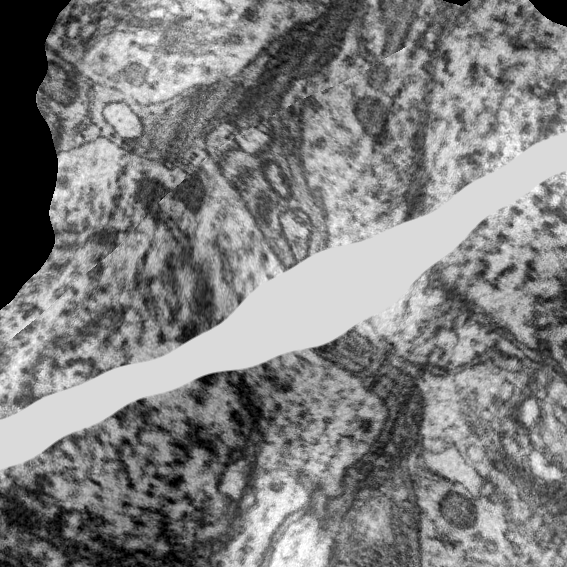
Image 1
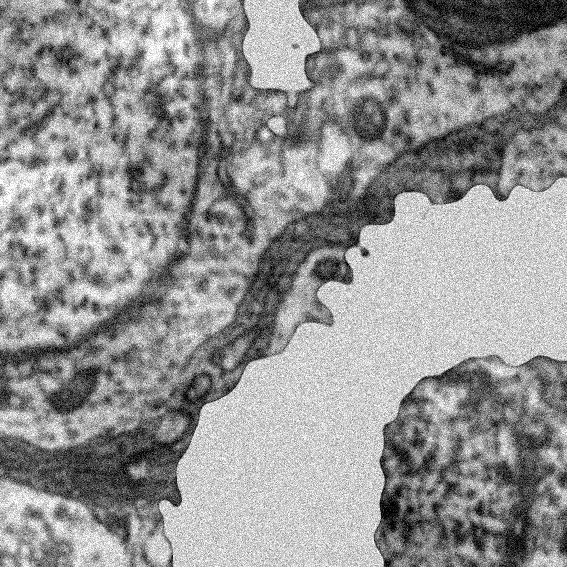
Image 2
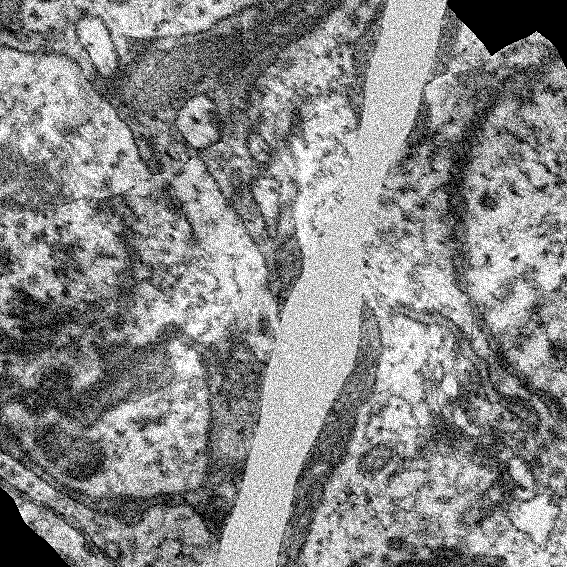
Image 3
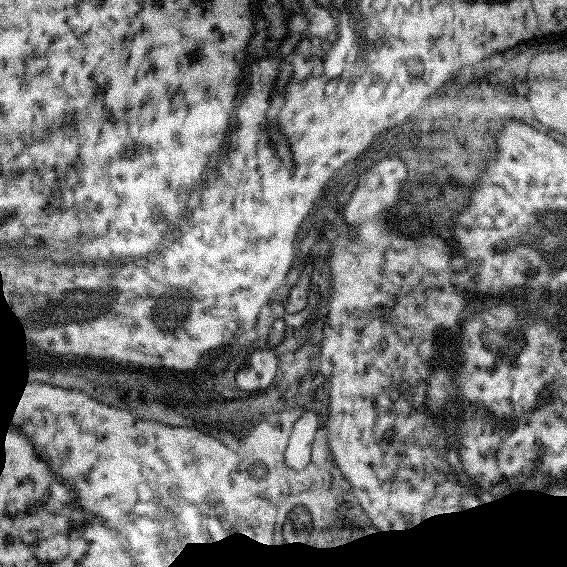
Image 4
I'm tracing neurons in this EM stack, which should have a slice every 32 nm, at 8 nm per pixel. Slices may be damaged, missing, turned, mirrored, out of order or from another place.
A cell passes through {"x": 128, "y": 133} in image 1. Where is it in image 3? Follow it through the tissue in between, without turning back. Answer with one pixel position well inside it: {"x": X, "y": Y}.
{"x": 92, "y": 35}

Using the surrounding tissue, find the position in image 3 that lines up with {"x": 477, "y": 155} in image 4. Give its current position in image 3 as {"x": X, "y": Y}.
{"x": 227, "y": 430}

